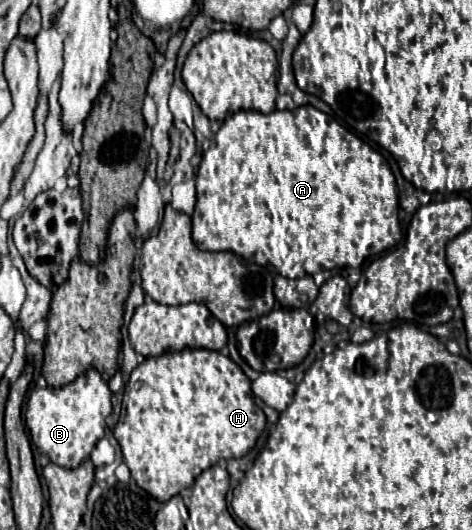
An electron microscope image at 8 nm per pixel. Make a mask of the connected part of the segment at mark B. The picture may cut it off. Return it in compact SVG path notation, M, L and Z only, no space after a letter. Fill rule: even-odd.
M89 368L75 382L51 392L51 388L33 388L27 400L25 424L33 444L63 468L77 468L105 436L105 418L111 414L111 390L95 368Z

